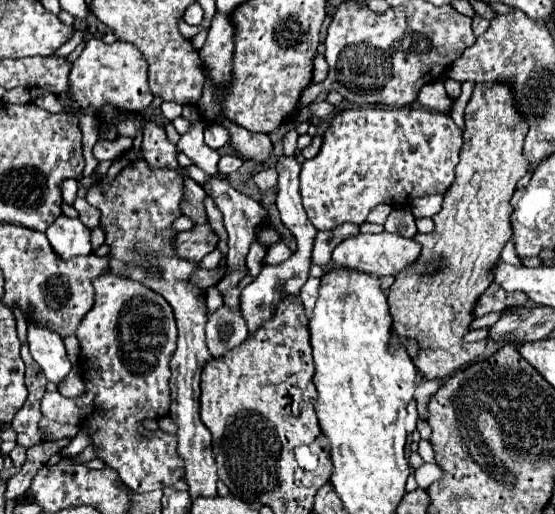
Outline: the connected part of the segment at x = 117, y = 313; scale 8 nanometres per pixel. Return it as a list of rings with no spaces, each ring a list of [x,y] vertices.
[[[102,274],[94,278],[94,306],[80,320],[76,336],[80,342],[80,366],[84,368],[84,394],[80,398],[66,398],[58,391],[46,392],[42,398],[42,414],[54,422],[84,428],[90,434],[90,444],[96,448],[96,458],[116,470],[120,480],[134,492],[150,492],[168,486],[187,490],[186,480],[182,480],[182,458],[176,452],[176,436],[162,430],[152,432],[142,426],[142,420],[162,418],[170,410],[170,358],[176,350],[176,320],[170,304],[160,294],[134,280]]]

